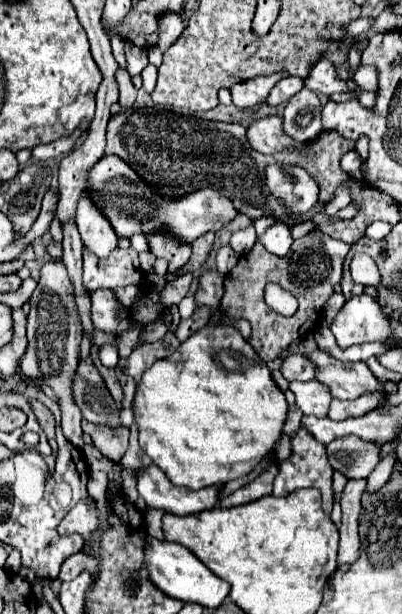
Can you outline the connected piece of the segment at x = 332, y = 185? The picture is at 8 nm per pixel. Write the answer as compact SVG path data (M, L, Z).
M321 131L307 151L291 151L291 155L281 155L281 165L301 165L319 183L319 201L325 205L331 201L333 191L347 179L347 173L339 167L339 159L345 151L354 148L354 141L347 141L335 131Z

